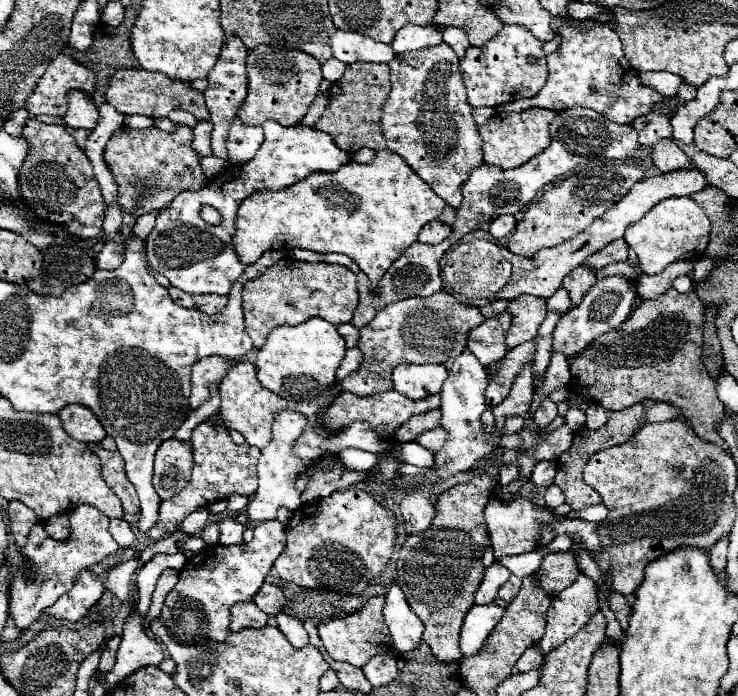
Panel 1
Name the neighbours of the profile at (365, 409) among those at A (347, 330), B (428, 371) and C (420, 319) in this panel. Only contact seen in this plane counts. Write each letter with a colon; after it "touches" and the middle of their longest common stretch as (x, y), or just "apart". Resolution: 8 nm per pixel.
A: apart
B: touches (414, 398)
C: touches (365, 396)

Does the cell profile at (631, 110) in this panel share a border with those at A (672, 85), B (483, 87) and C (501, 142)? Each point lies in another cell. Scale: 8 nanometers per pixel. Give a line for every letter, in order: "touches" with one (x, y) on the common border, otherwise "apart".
A: touches (651, 86)
B: touches (536, 93)
C: touches (526, 109)

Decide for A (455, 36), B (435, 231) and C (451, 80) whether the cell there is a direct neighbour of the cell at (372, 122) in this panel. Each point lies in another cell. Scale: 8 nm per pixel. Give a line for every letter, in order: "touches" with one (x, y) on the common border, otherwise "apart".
A: apart
B: apart
C: touches (384, 104)

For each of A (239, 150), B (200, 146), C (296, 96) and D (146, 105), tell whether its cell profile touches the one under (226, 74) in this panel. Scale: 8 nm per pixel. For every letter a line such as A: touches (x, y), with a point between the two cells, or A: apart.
A: touches (226, 137)
B: touches (211, 136)
C: touches (247, 83)
D: touches (206, 106)

